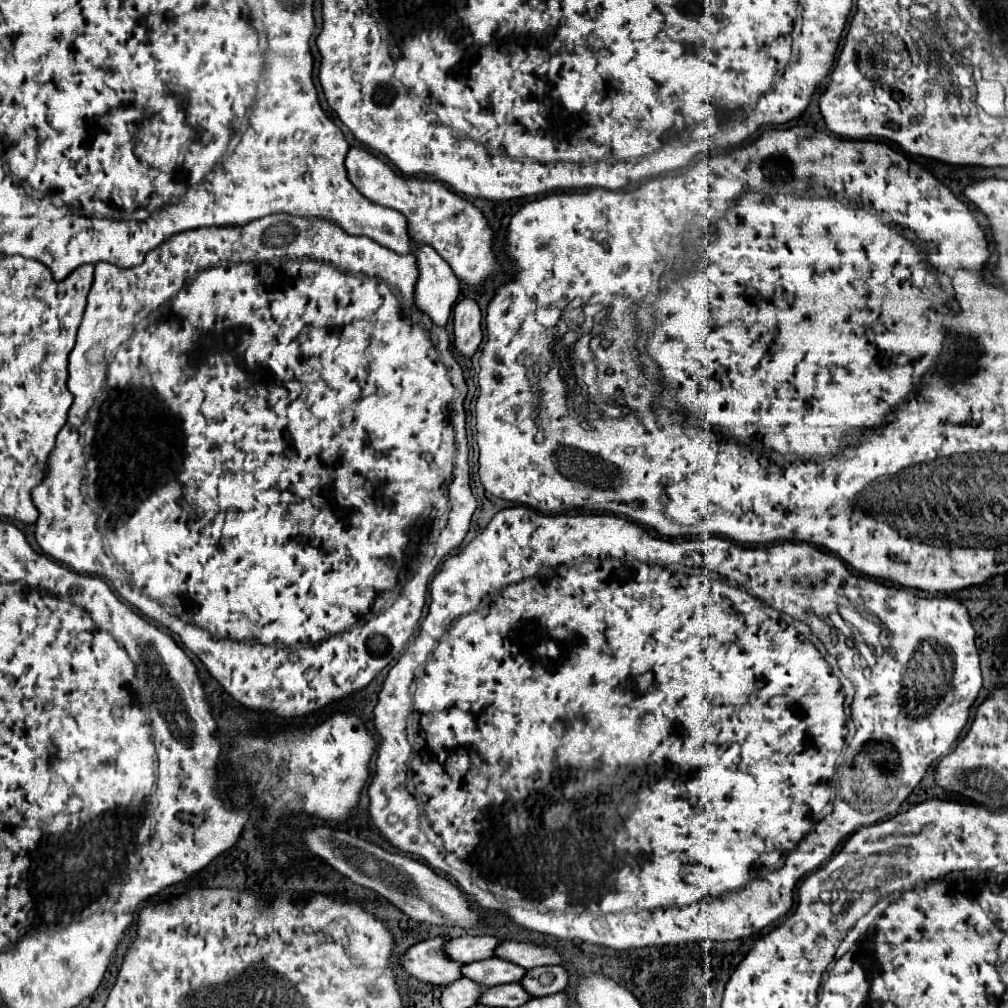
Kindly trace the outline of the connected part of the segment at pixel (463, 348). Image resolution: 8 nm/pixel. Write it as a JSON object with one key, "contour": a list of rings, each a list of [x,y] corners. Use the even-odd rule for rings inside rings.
{"contour":[[[464,299],[454,307],[454,347],[464,357],[472,357],[482,343],[480,309],[474,299]]]}

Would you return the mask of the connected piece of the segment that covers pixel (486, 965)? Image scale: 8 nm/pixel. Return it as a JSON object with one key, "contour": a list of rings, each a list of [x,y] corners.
{"contour":[[[490,957],[486,961],[474,961],[468,965],[462,965],[462,975],[478,983],[482,989],[502,985],[502,983],[514,983],[524,977],[524,969],[508,963],[498,957]]]}

